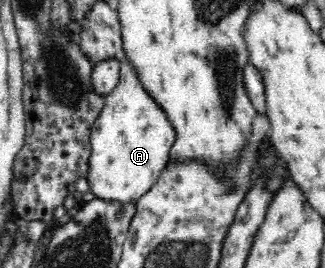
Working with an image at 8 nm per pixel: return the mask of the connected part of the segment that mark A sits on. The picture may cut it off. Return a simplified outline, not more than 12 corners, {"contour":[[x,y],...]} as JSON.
{"contour":[[133,61],[90,132],[95,197],[138,201],[177,133]]}

